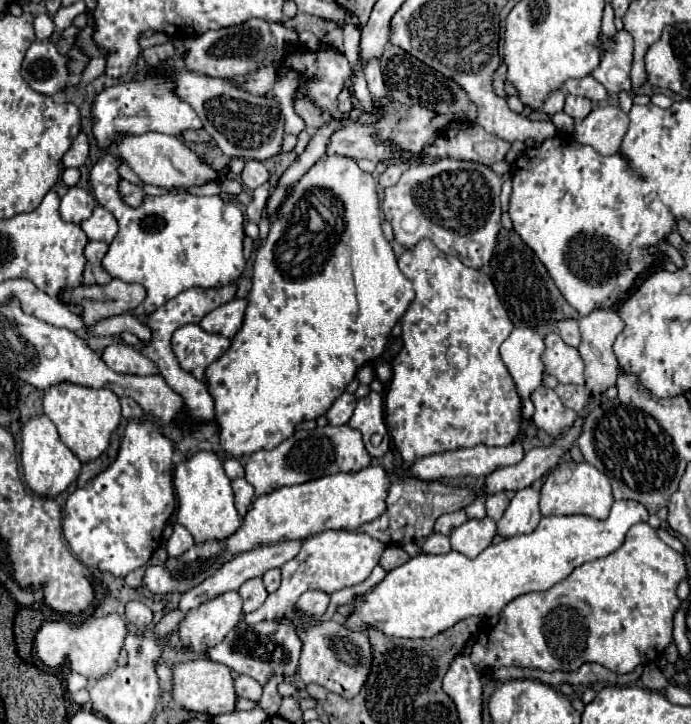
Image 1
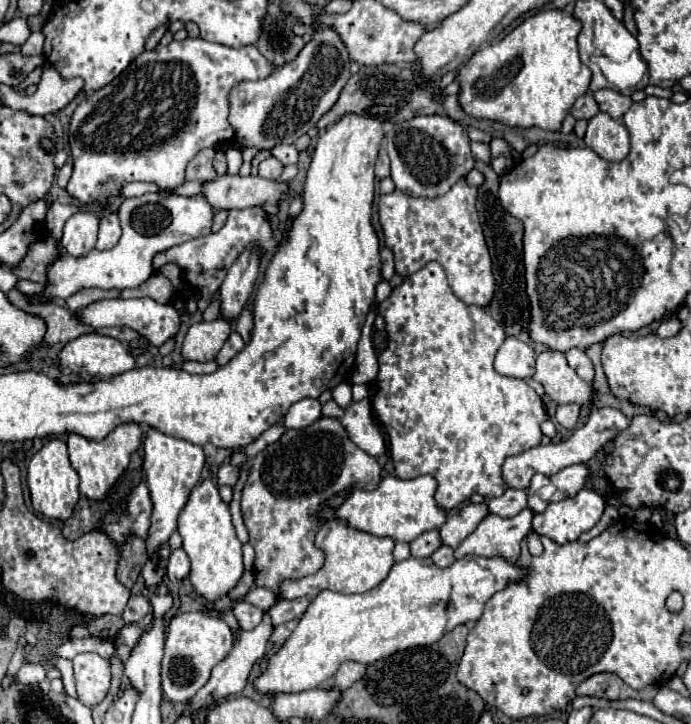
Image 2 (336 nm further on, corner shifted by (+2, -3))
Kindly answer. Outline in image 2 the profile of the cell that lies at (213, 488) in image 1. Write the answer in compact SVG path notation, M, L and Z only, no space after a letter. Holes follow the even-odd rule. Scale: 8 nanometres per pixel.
M203 481L197 485L185 509L179 515L179 535L183 537L183 549L191 559L191 575L189 581L197 595L207 601L219 601L225 597L243 575L243 557L241 557L241 541L235 535L235 527L231 523L229 505L221 501L217 485L213 481Z

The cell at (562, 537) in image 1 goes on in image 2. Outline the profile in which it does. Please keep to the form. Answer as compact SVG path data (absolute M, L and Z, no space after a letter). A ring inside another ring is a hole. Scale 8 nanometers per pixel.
M409 557L401 563L395 563L389 575L371 591L357 593L357 595L343 595L333 591L321 591L307 607L305 615L301 617L297 629L291 637L281 645L281 649L267 659L265 671L253 681L253 689L267 699L273 699L281 693L299 693L305 689L319 687L321 683L333 679L339 665L345 661L359 661L359 663L375 663L385 659L397 651L411 649L417 645L431 645L439 641L445 633L453 631L457 625L467 621L477 621L483 613L485 603L491 599L493 593L501 591L507 583L519 581L525 575L525 569L513 565L501 557L483 559L483 557L465 557L455 561L451 567L437 567L433 561Z

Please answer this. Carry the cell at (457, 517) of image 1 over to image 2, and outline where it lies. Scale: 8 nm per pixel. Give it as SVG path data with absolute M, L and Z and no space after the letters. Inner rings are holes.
M435 529L427 531L427 533L419 535L415 541L411 541L411 557L417 557L417 559L429 557L439 545L441 545L439 531L435 531Z

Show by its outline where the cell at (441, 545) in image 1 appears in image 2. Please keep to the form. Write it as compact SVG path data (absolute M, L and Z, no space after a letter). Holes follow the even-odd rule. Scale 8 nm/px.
M441 545L441 547L431 555L431 559L433 559L433 563L435 563L437 567L449 567L449 565L455 561L455 557L453 557L453 549Z

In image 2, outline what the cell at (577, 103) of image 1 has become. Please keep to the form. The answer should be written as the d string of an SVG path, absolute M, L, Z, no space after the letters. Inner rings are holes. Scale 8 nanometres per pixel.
M585 93L583 97L579 97L577 101L575 101L575 105L573 105L573 109L571 109L571 115L575 117L575 119L591 119L591 117L595 117L599 113L599 105L597 105L597 101L593 99L593 95L591 93Z

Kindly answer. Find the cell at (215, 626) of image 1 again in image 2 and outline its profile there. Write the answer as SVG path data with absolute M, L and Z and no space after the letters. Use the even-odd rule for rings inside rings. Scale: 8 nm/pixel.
M201 611L177 613L167 631L165 657L161 663L161 687L169 701L187 703L209 681L211 669L223 661L233 647L233 633L221 619L203 615Z

